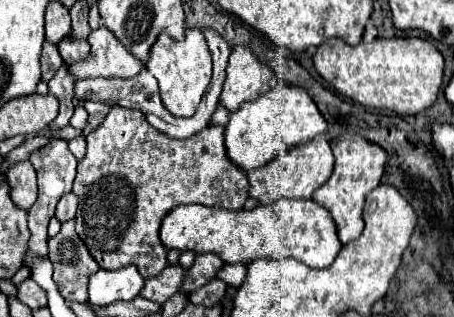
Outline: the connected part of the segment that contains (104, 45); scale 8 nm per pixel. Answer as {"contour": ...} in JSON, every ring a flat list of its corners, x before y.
{"contour":[[105,25,91,31,87,37,91,45,91,53,85,61,75,63,69,67,69,71,75,75,75,79,83,77,133,77,137,75,145,63,137,61]]}

